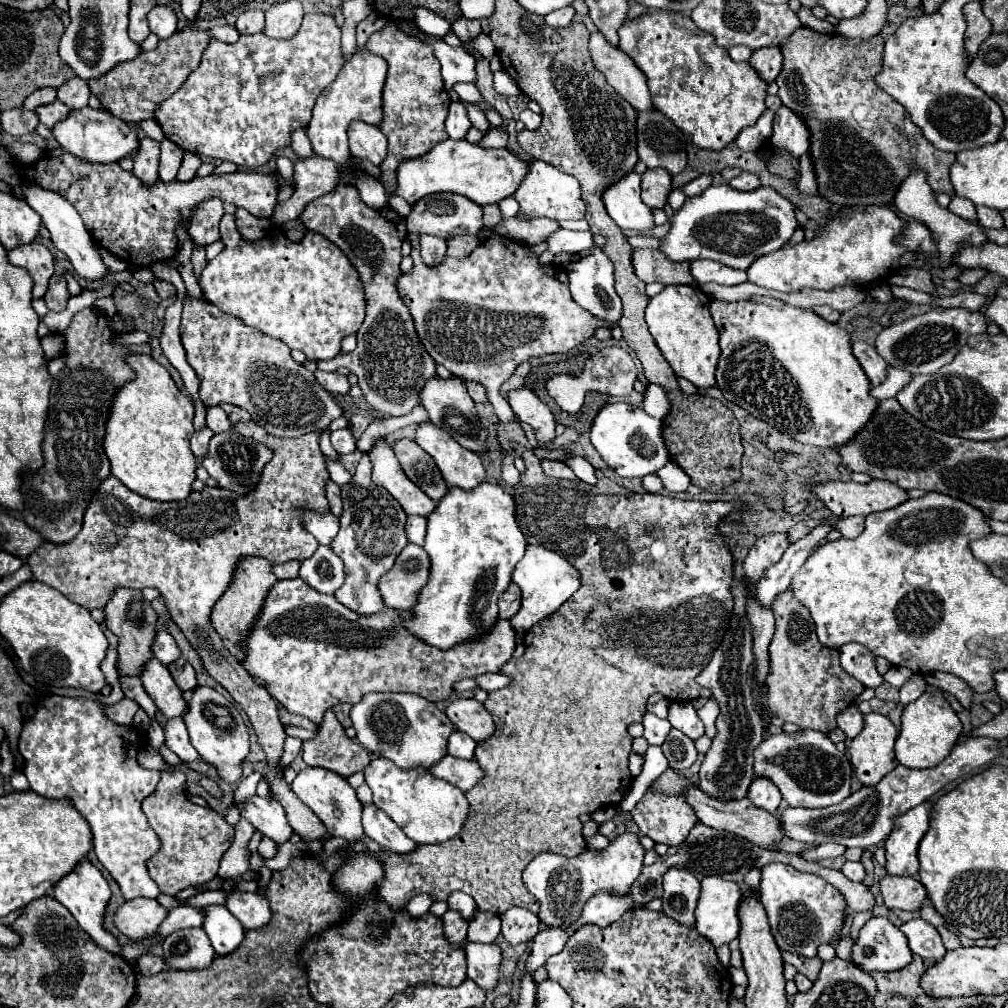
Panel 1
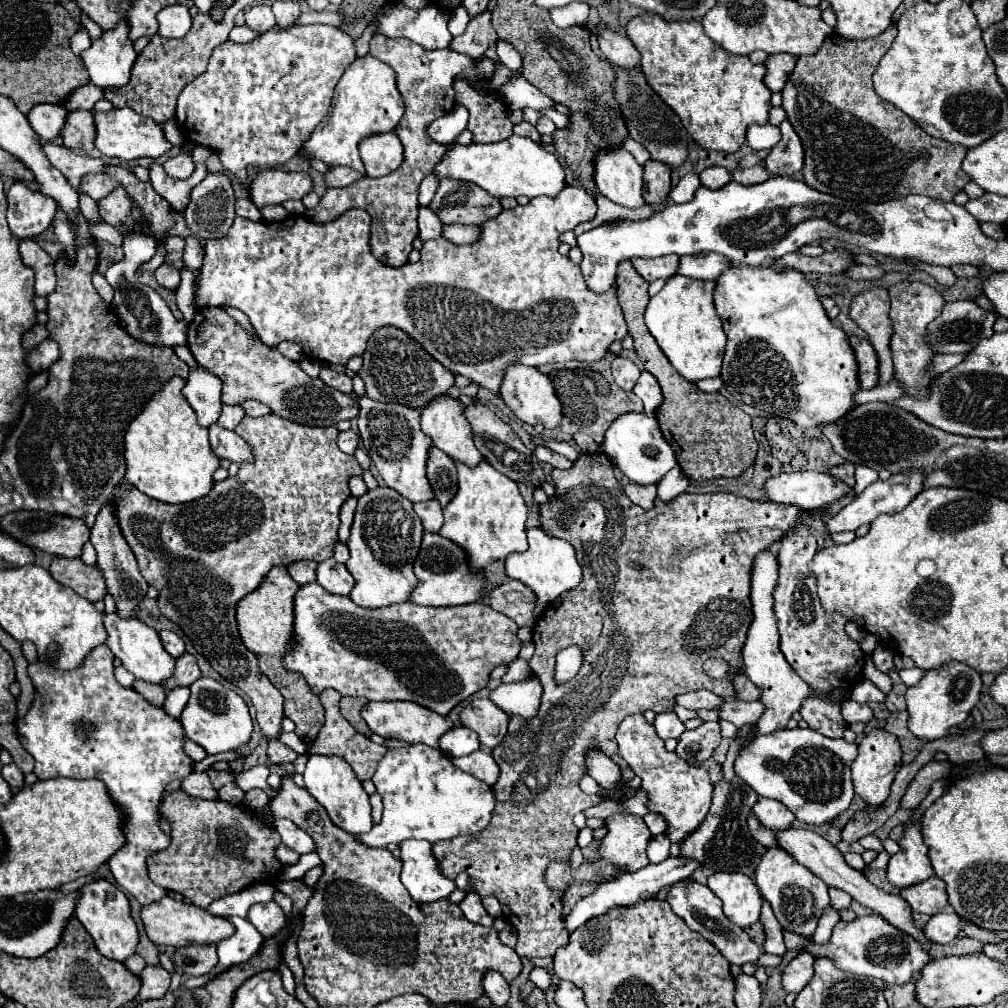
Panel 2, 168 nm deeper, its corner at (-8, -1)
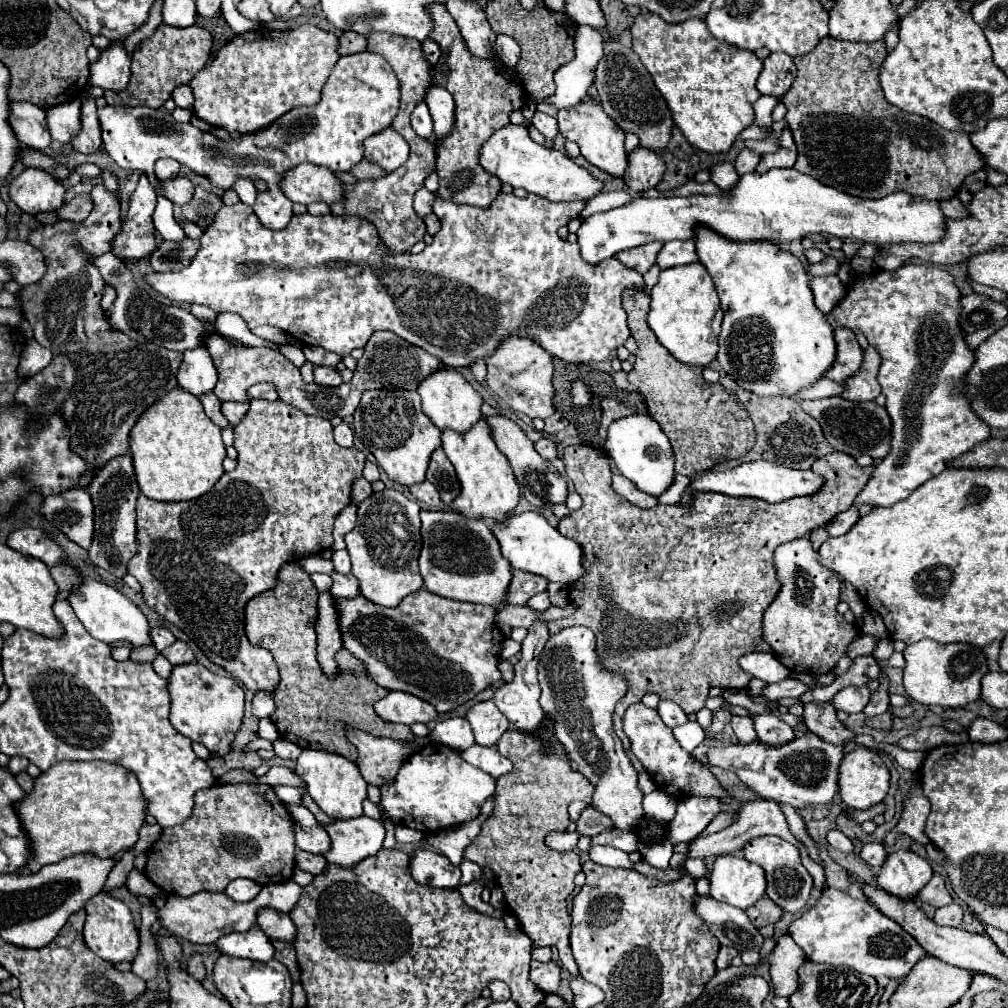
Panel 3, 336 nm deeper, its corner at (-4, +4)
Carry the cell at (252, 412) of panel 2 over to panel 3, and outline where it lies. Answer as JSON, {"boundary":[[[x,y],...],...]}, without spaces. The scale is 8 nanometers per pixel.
{"boundary":[[[270,382],[254,384],[254,386],[248,390],[248,394],[250,394],[250,398],[268,398],[268,400],[276,400],[276,398],[278,398],[276,386],[270,384]]]}

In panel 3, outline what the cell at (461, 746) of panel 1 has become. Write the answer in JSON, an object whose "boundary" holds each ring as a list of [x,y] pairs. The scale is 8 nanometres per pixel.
{"boundary":[[[448,718],[434,726],[434,730],[428,734],[430,742],[444,744],[452,750],[466,750],[474,744],[472,728],[466,718]]]}

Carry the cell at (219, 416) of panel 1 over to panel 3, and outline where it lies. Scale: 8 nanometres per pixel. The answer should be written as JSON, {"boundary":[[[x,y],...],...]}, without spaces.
{"boundary":[[[224,402],[222,404],[222,414],[228,418],[230,424],[236,426],[246,416],[248,408],[250,408],[248,402]]]}

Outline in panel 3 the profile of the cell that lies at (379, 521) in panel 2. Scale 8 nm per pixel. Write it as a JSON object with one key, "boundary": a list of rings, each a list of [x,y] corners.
{"boundary":[[[386,488],[384,492],[374,492],[372,498],[368,498],[368,502],[362,502],[358,506],[358,522],[356,528],[346,534],[346,550],[352,560],[352,574],[360,580],[362,596],[380,606],[398,606],[404,596],[424,586],[424,580],[420,578],[418,570],[418,556],[422,550],[420,504],[392,488]]]}

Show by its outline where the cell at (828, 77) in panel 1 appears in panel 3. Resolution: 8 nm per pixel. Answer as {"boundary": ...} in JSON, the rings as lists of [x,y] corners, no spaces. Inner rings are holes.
{"boundary":[[[826,36],[818,42],[818,46],[802,56],[794,58],[794,64],[798,68],[798,76],[792,84],[792,88],[786,92],[782,102],[788,108],[786,122],[788,128],[792,130],[794,142],[798,146],[798,160],[794,164],[796,170],[814,176],[816,180],[858,196],[858,198],[884,198],[892,192],[898,192],[898,188],[908,186],[906,180],[914,180],[910,176],[918,176],[916,182],[910,184],[912,190],[902,190],[908,192],[910,196],[926,198],[926,200],[948,200],[954,198],[966,176],[978,172],[984,168],[984,158],[976,152],[976,148],[970,142],[970,136],[966,132],[956,132],[954,140],[948,140],[946,136],[952,136],[944,132],[940,126],[926,122],[918,114],[904,114],[902,110],[896,112],[896,106],[892,106],[882,92],[880,86],[880,66],[886,58],[886,44],[874,42],[846,42],[846,40],[836,40],[832,36]],[[900,128],[910,128],[912,132],[896,132]],[[946,134],[946,136],[942,136]],[[952,150],[952,156],[948,154]],[[930,154],[936,154],[934,158]]]}

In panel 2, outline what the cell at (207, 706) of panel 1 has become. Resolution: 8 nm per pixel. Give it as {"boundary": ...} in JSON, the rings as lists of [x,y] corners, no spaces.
{"boundary":[[[200,677],[196,683],[192,683],[190,691],[190,701],[180,715],[180,723],[186,731],[186,737],[204,747],[206,753],[236,751],[250,741],[252,719],[248,713],[248,705],[236,691],[224,687],[222,683],[210,677]]]}

